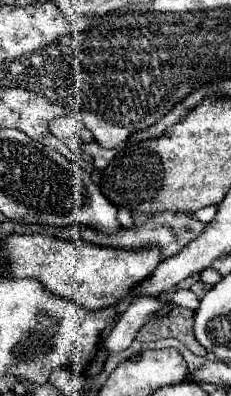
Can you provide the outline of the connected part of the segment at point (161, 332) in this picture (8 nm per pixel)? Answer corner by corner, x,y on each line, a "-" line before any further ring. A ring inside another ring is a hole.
172,308
166,318
148,322
140,328
136,334
138,342
154,342
160,338
176,338
186,342
188,350
194,354
206,354
206,350
196,342
194,332
192,332
192,322
194,322
194,312
188,308

